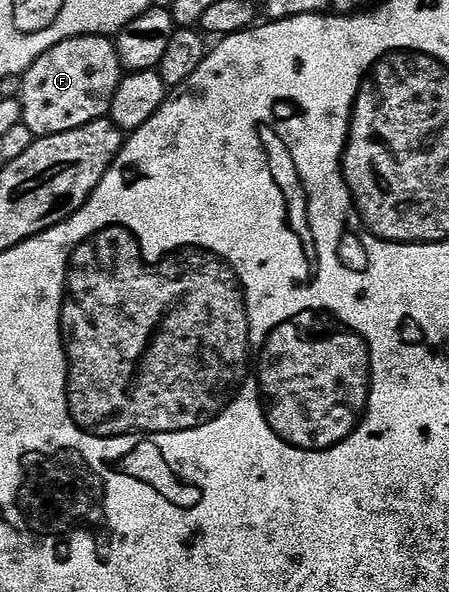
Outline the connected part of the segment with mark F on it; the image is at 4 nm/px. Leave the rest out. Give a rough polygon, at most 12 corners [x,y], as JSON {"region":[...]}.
{"region":[[76,36],[23,73],[35,138],[108,117],[123,79],[108,36]]}

